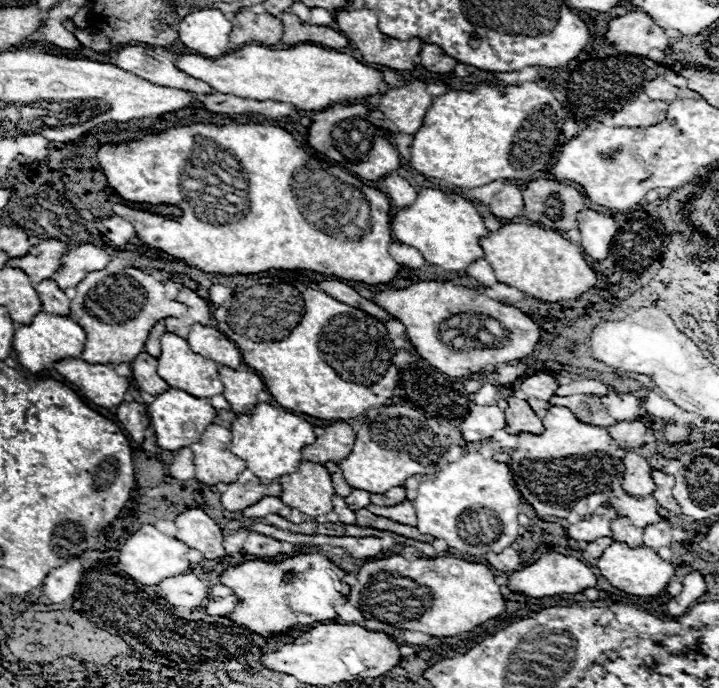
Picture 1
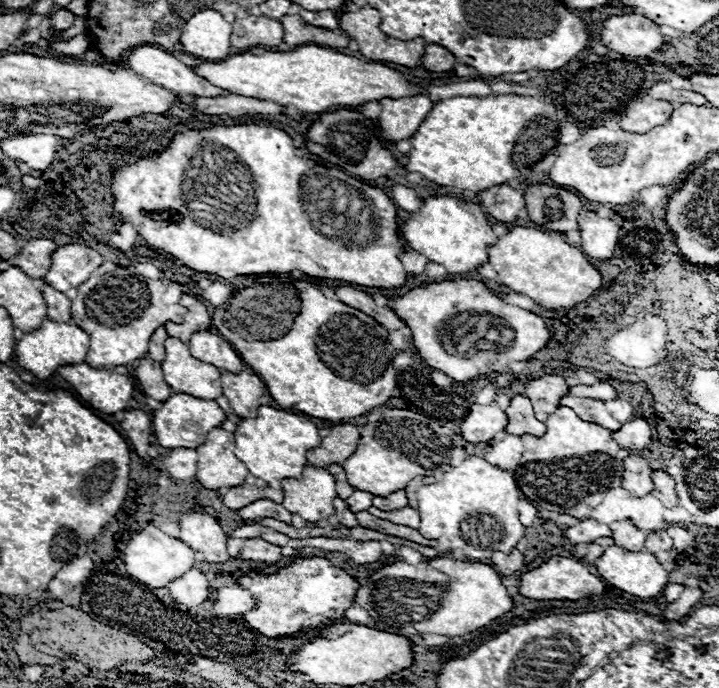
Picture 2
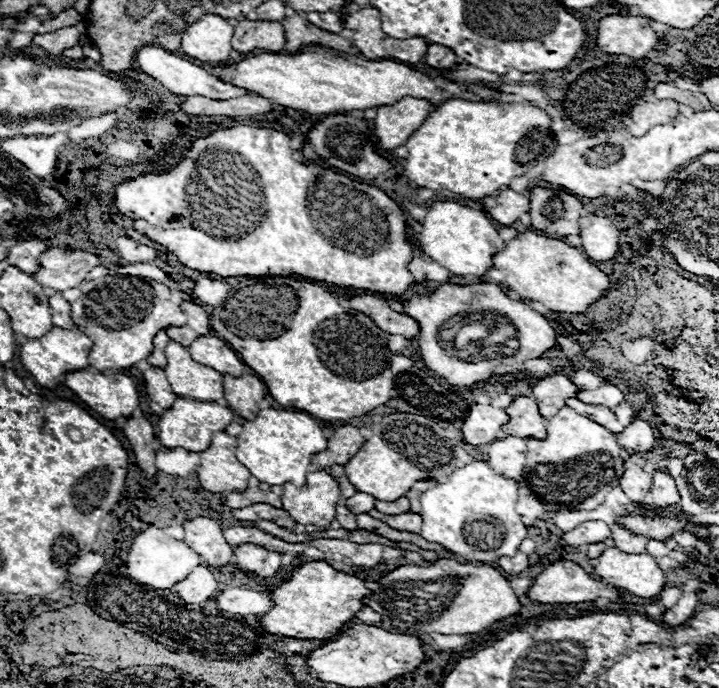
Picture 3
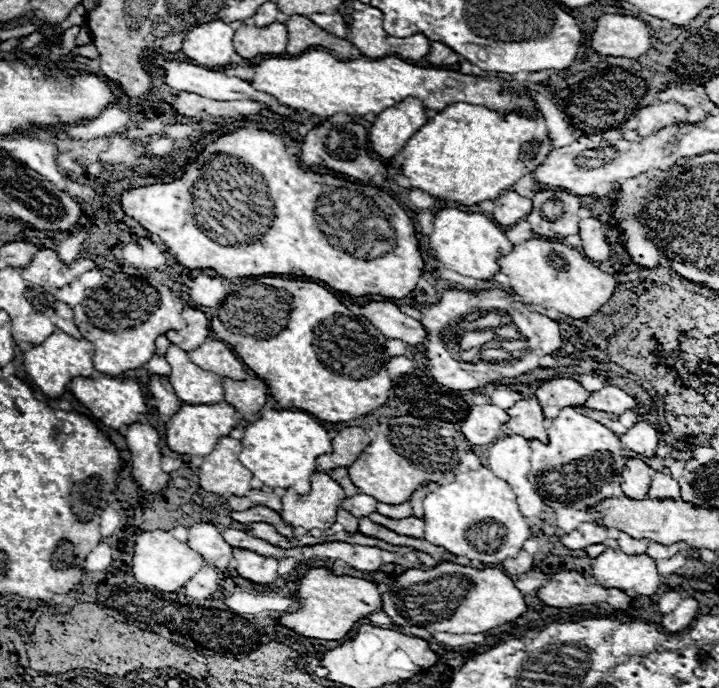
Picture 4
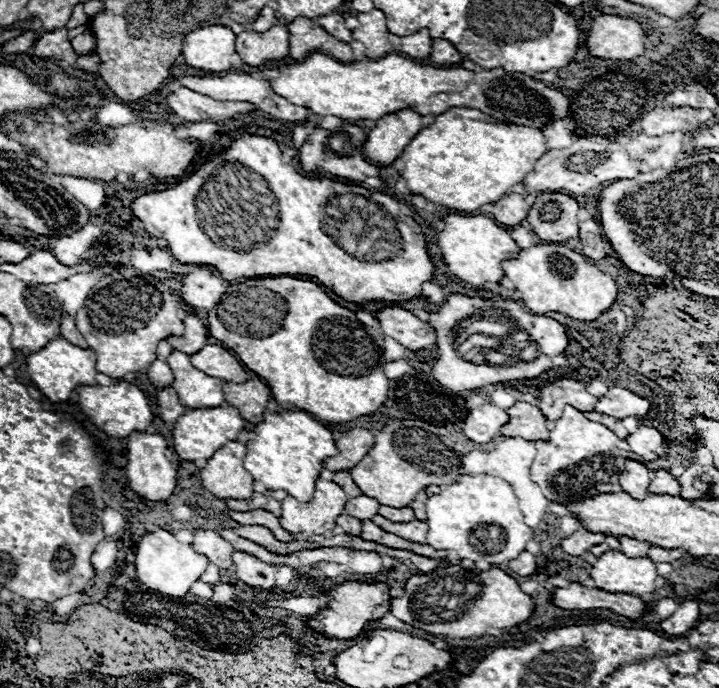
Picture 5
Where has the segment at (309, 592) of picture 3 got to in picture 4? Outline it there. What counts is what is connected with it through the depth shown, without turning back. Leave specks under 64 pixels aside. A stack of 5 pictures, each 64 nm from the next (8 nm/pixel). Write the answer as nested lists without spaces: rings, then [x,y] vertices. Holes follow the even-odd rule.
[[[326,566],[308,568],[300,576],[294,598],[300,604],[298,610],[284,612],[278,618],[278,624],[282,624],[288,630],[294,630],[300,636],[320,638],[320,640],[340,640],[356,626],[360,618],[364,618],[370,612],[382,610],[380,592],[376,590],[374,582],[352,576],[334,576]]]

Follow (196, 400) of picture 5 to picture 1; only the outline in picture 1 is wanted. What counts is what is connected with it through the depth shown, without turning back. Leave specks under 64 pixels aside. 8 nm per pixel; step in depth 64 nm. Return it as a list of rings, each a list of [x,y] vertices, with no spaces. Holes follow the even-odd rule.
[[[166,332],[166,336],[160,342],[162,342],[162,352],[158,356],[158,374],[172,388],[180,388],[180,390],[184,390],[196,398],[208,398],[208,396],[222,394],[222,382],[220,382],[218,366],[214,360],[208,360],[208,358],[192,352],[188,342],[176,334]]]

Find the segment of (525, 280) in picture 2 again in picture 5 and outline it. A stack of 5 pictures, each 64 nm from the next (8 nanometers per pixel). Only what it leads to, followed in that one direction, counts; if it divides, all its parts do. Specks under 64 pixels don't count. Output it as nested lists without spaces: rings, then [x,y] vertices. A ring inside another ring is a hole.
[[[534,244],[522,248],[516,258],[504,260],[504,274],[514,282],[524,304],[536,312],[560,312],[576,320],[596,320],[612,306],[618,294],[616,282],[590,264],[582,254],[560,244]]]

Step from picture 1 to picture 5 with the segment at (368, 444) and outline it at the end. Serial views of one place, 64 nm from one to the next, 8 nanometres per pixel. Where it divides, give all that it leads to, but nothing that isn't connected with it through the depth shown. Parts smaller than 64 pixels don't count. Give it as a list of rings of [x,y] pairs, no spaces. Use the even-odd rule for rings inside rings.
[[[376,436],[368,456],[364,456],[364,460],[360,460],[360,464],[356,464],[356,468],[352,468],[350,472],[352,472],[352,480],[356,480],[356,486],[362,490],[362,494],[368,494],[376,498],[380,504],[392,508],[410,506],[414,496],[426,486],[452,484],[452,476],[432,476],[432,472],[424,472],[424,468],[416,468],[416,464],[408,464],[408,460],[404,460],[404,456],[396,452],[396,444],[392,444],[392,436]]]

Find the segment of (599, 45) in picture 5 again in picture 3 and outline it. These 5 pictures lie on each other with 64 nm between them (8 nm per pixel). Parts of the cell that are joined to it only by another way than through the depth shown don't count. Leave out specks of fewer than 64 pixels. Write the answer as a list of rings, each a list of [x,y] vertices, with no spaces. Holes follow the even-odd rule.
[[[604,16],[598,26],[598,46],[608,54],[644,58],[658,44],[658,34],[644,16]]]

